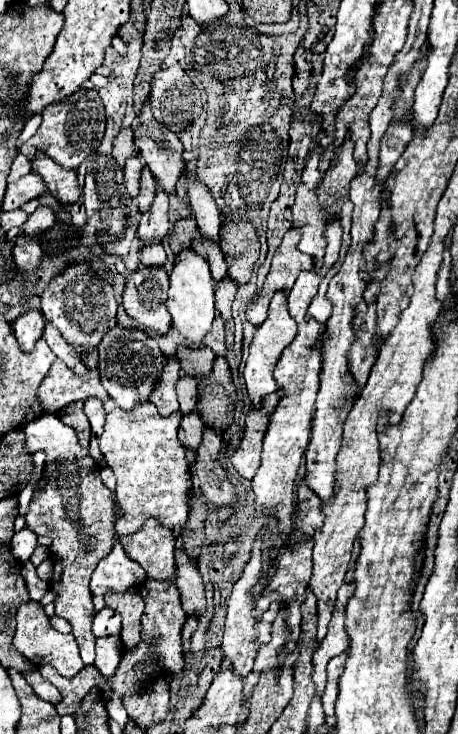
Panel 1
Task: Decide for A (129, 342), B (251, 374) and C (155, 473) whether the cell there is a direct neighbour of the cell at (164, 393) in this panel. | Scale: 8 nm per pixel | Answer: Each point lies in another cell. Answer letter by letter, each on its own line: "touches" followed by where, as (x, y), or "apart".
A: touches (158, 379)
B: apart
C: touches (158, 410)

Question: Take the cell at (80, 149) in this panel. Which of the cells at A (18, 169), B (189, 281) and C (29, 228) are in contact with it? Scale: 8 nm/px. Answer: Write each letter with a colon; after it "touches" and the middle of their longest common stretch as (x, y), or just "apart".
A: touches (25, 156)
B: apart
C: apart

